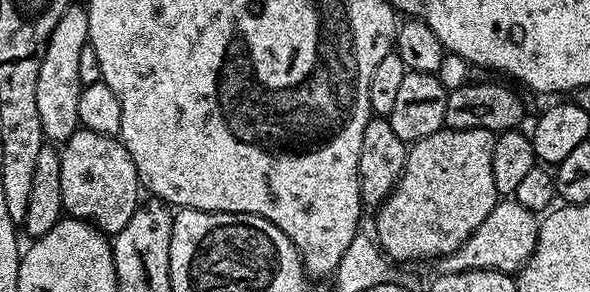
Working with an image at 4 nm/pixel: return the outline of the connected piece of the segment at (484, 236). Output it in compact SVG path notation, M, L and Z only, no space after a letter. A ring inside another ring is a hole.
M503 198L495 205L495 209L473 230L470 238L455 252L442 257L438 261L438 271L443 274L461 274L473 270L493 270L508 274L518 273L527 259L535 253L539 241L540 217L534 212L525 210L513 198Z

